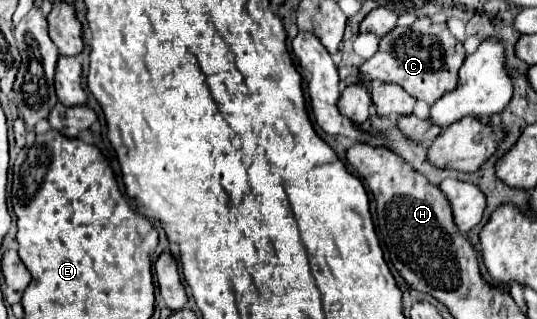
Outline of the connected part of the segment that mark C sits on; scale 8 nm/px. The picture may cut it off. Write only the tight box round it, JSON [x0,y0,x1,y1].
[359,19,465,105]

